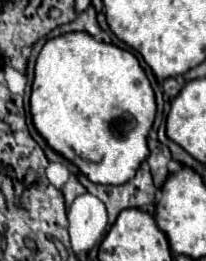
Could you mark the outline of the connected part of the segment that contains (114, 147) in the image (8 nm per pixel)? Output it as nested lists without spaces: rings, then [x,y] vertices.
[[[74,31],[48,39],[36,59],[30,95],[36,131],[92,183],[122,185],[148,157],[148,133],[156,115],[150,81],[134,53]]]

